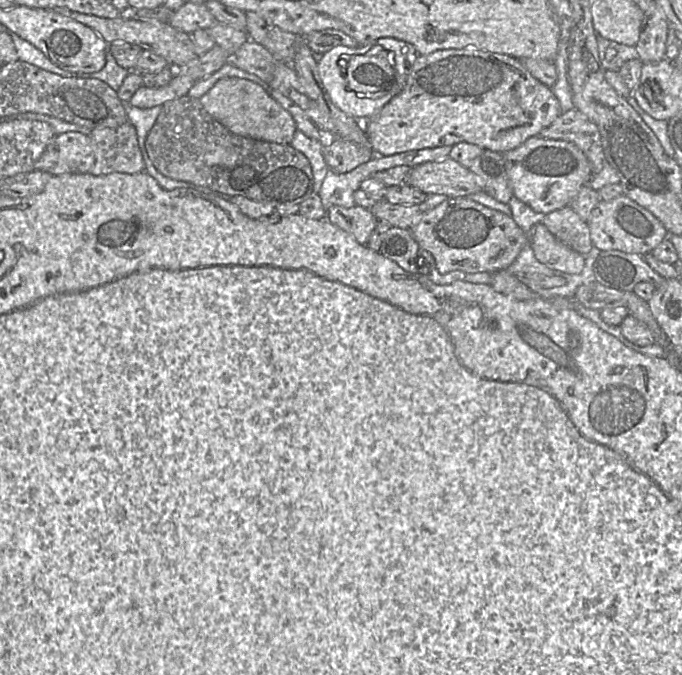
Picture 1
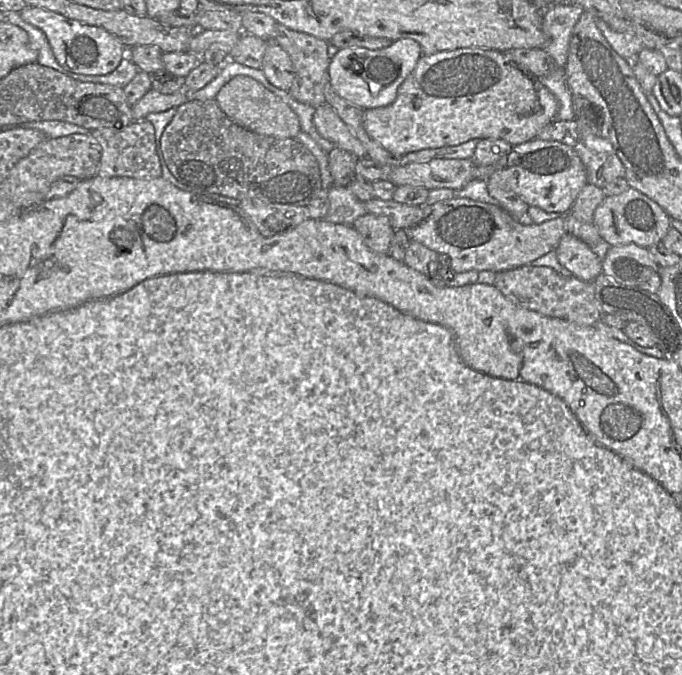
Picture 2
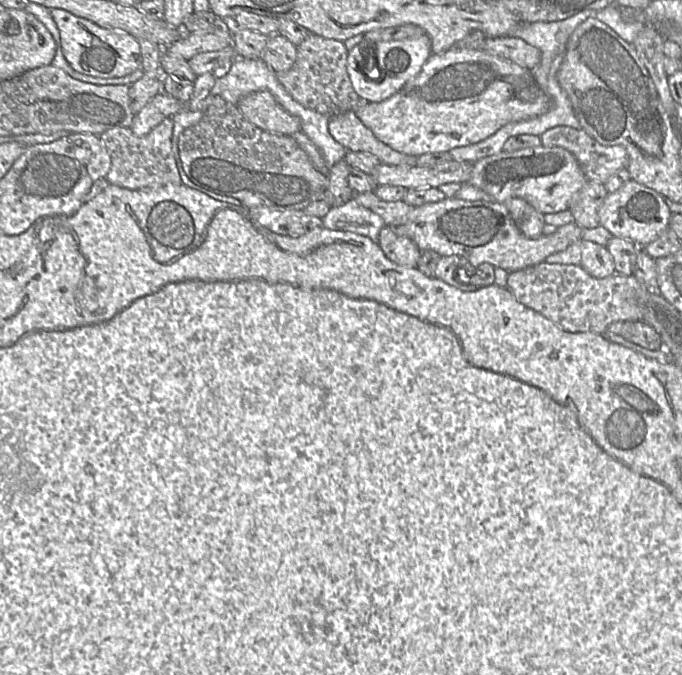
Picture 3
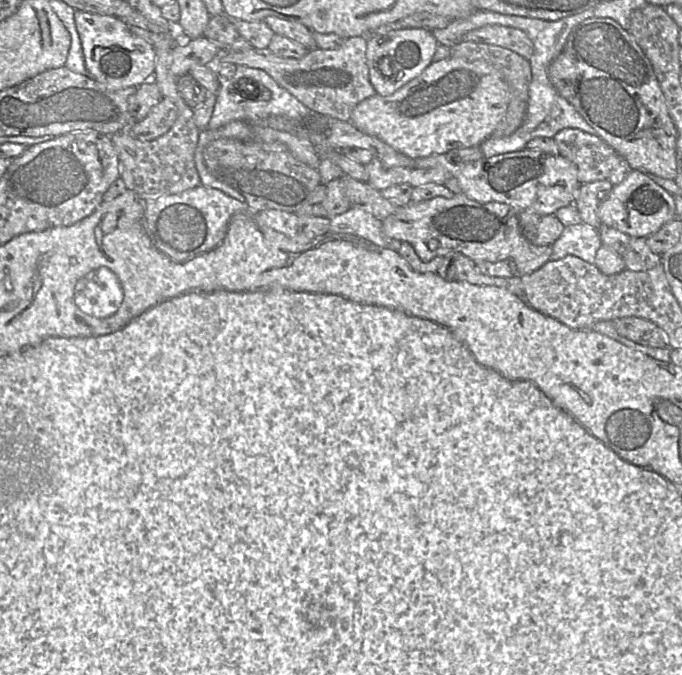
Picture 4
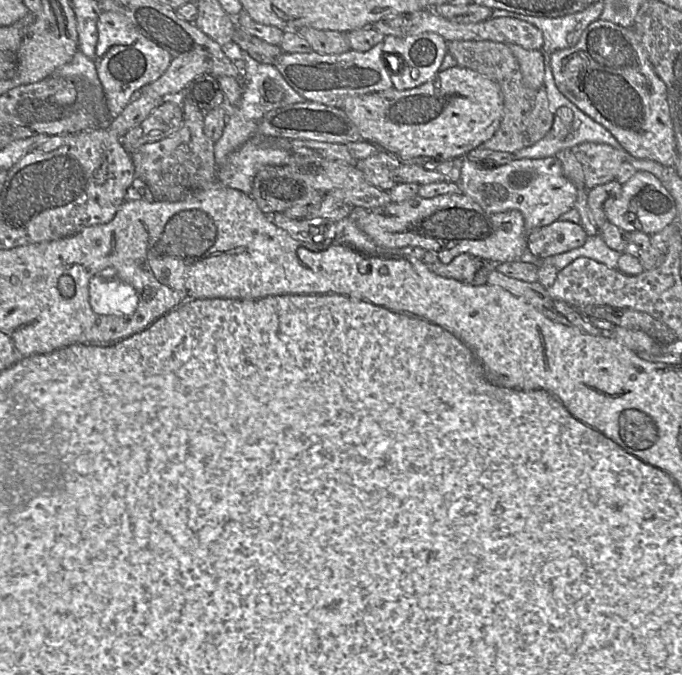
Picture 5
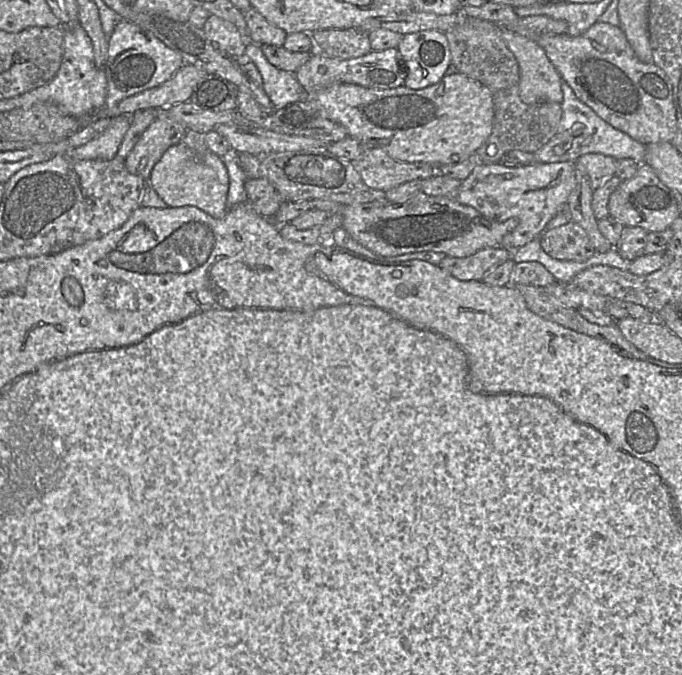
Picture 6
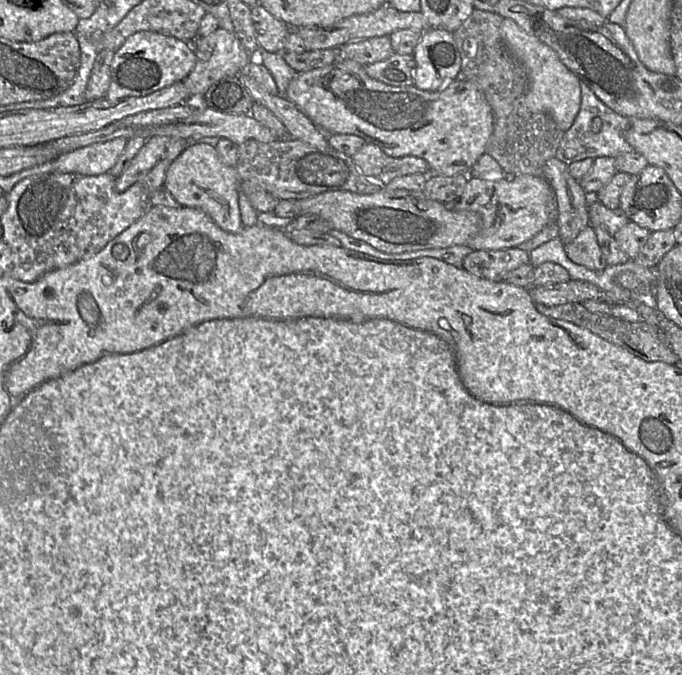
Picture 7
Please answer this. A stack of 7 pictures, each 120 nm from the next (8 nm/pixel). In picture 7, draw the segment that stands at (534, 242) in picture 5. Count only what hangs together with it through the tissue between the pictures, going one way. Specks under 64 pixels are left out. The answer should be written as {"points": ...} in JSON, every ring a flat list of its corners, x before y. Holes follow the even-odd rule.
{"points":[[589,225,570,243,564,244,569,259,590,270,603,271,607,266,597,242,596,234]]}

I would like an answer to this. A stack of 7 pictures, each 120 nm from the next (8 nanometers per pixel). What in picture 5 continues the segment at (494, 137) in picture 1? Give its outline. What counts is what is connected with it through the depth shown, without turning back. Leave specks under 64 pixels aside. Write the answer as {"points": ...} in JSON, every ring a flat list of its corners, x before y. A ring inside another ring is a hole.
{"points":[[461,66,440,70,430,80,417,87,380,92,345,99,341,109,356,126,364,141,368,141,389,154,405,159,429,156,453,160,465,158,473,149,490,139,499,128,503,116,503,95,500,86,488,77]]}

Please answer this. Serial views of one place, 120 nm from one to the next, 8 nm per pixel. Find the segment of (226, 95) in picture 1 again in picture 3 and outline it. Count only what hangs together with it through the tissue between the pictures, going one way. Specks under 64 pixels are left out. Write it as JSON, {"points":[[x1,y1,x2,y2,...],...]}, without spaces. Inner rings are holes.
{"points":[[269,91,248,94,237,107,249,122,262,130,285,136,301,131,299,119,289,114]]}

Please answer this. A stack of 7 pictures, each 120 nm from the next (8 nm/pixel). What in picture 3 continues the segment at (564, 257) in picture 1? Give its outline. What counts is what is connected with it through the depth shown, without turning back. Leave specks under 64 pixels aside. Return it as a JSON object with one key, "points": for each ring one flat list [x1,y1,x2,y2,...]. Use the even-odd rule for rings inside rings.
{"points":[[581,240,580,266,595,278,604,278,615,273,613,257,606,246,589,240]]}

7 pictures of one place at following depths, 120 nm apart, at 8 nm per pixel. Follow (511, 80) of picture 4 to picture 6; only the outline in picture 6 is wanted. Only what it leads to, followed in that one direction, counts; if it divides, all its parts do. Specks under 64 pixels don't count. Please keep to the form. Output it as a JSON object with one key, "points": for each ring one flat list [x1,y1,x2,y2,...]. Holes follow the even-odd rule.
{"points":[[465,16,457,26,446,32,451,64,460,73,479,81,493,96,493,129,476,154,486,164,500,164,503,156,514,150,535,153,557,132,562,118,561,105,552,101,524,103,519,96,520,71,514,54,503,39,504,28,496,23]]}

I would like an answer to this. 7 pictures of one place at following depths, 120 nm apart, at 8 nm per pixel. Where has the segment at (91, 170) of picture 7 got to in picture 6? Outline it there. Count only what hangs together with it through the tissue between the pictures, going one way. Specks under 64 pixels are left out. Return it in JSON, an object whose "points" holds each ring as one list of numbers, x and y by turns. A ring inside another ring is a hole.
{"points":[[120,115,108,120,109,125,103,133,67,154,77,160,111,160,117,156,123,137,130,126,131,115]]}

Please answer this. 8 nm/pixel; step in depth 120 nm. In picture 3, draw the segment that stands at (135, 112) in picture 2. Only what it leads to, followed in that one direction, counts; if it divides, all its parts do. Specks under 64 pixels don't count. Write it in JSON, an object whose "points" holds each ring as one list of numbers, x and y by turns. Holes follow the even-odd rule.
{"points":[[158,93,134,115,130,129,136,136,145,136,162,121,180,112,185,105,171,95]]}

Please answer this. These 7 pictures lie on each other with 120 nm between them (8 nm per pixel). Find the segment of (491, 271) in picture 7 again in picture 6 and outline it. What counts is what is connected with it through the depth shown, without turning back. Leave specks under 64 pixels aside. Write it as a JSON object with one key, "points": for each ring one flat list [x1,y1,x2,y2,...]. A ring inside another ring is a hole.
{"points":[[500,247,484,248,463,257,446,256,438,266,459,280,482,280,487,272,512,258,514,250]]}

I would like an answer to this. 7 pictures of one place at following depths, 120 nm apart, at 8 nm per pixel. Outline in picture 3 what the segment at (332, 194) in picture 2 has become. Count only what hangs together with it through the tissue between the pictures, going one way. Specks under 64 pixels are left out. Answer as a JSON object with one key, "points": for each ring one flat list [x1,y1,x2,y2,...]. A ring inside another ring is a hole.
{"points":[[354,198,342,206,332,207,322,218,322,227,326,229,357,233,374,242,384,226,380,216,360,205]]}

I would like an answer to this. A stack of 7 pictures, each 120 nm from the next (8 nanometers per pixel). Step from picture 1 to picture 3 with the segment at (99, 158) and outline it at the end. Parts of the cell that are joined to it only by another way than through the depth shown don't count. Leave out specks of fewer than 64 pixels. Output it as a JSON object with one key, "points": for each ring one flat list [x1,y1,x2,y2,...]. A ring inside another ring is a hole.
{"points":[[167,118,145,136,136,136,130,128,118,127,99,135,110,158,111,167,105,180,112,185,141,190,167,183,182,184,178,161,172,150,173,121]]}

